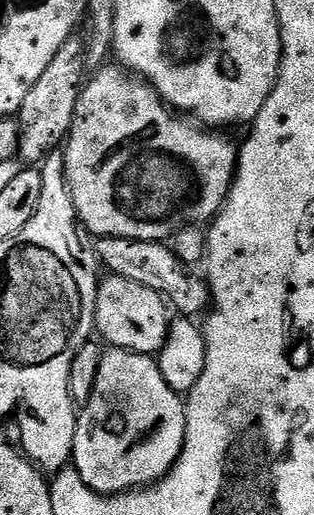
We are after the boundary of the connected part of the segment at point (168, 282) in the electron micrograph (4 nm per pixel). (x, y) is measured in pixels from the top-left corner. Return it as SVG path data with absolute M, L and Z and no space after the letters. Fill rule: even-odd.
M101 236L94 243L93 255L102 267L103 264L107 267L106 271L110 275L129 278L129 282L141 282L141 286L149 286L149 290L153 290L157 295L166 298L170 307L174 311L175 308L179 311L176 313L180 317L199 318L208 311L211 304L211 289L207 287L206 279L202 275L194 276L191 273L194 271L180 260L170 243L162 240L130 240L129 238L117 238L116 236Z

